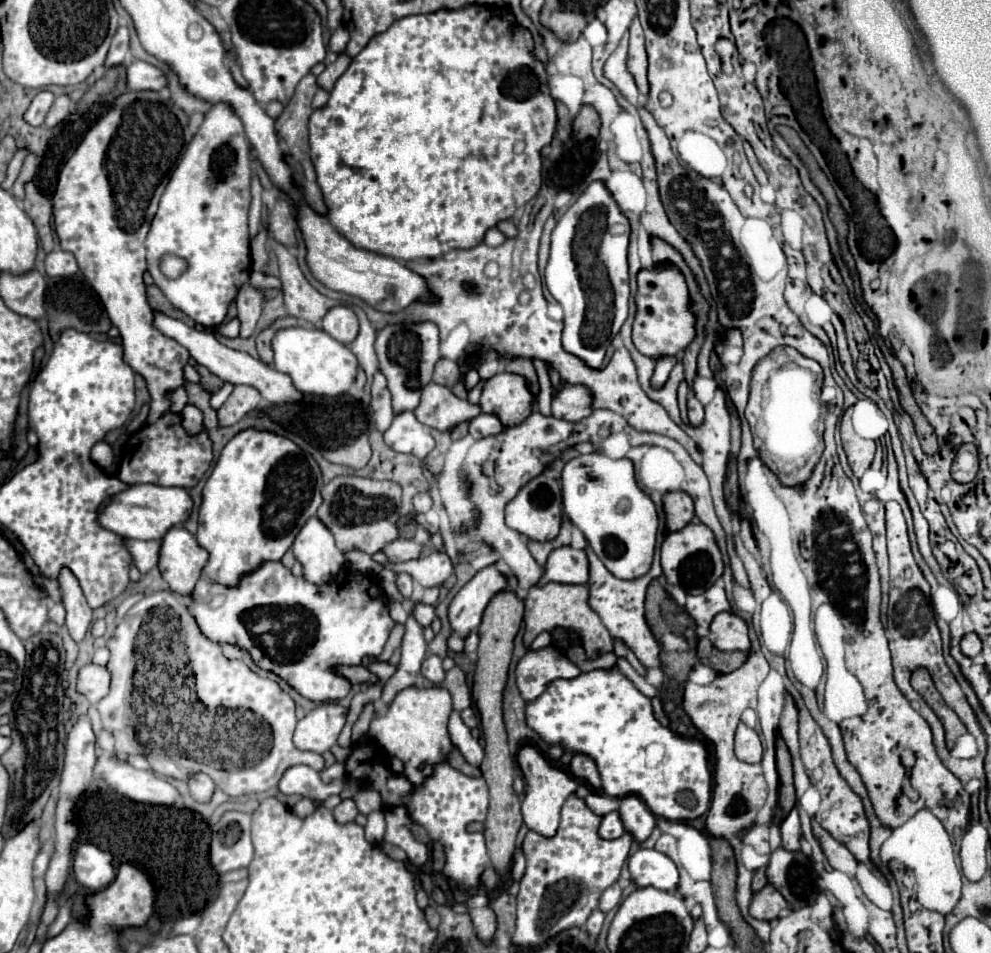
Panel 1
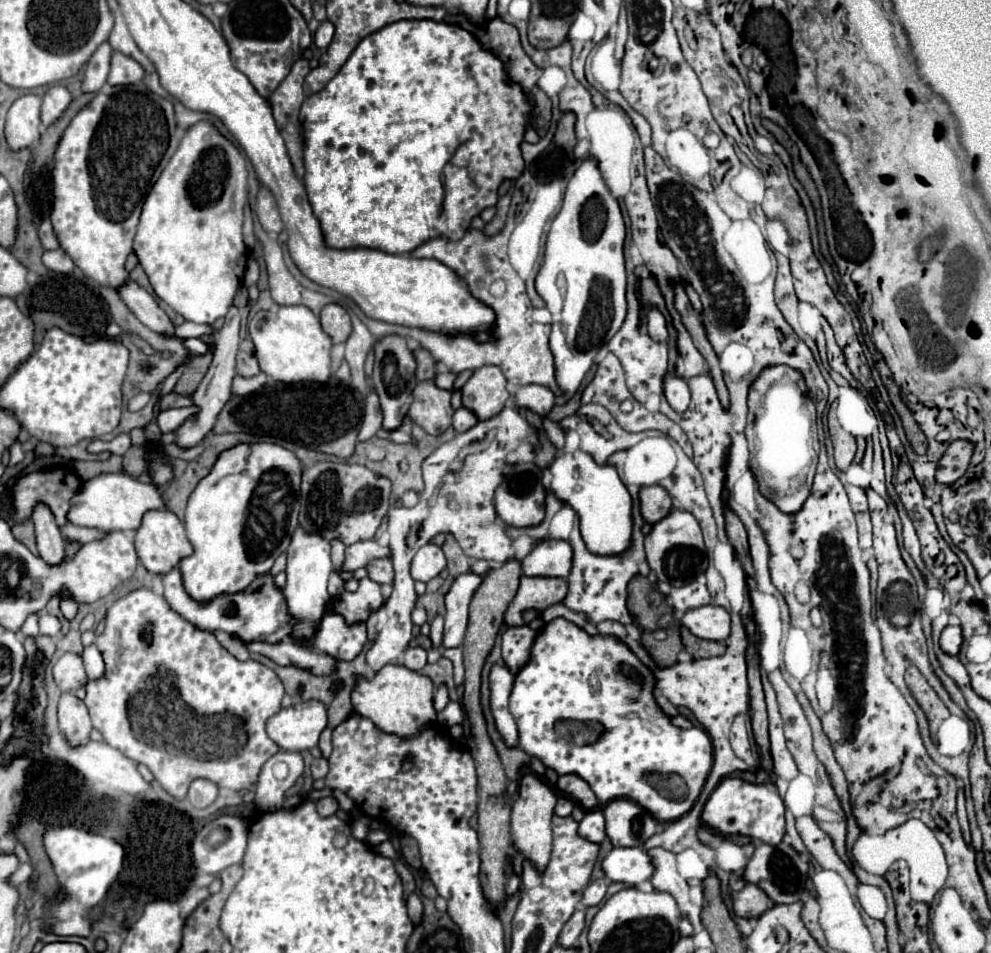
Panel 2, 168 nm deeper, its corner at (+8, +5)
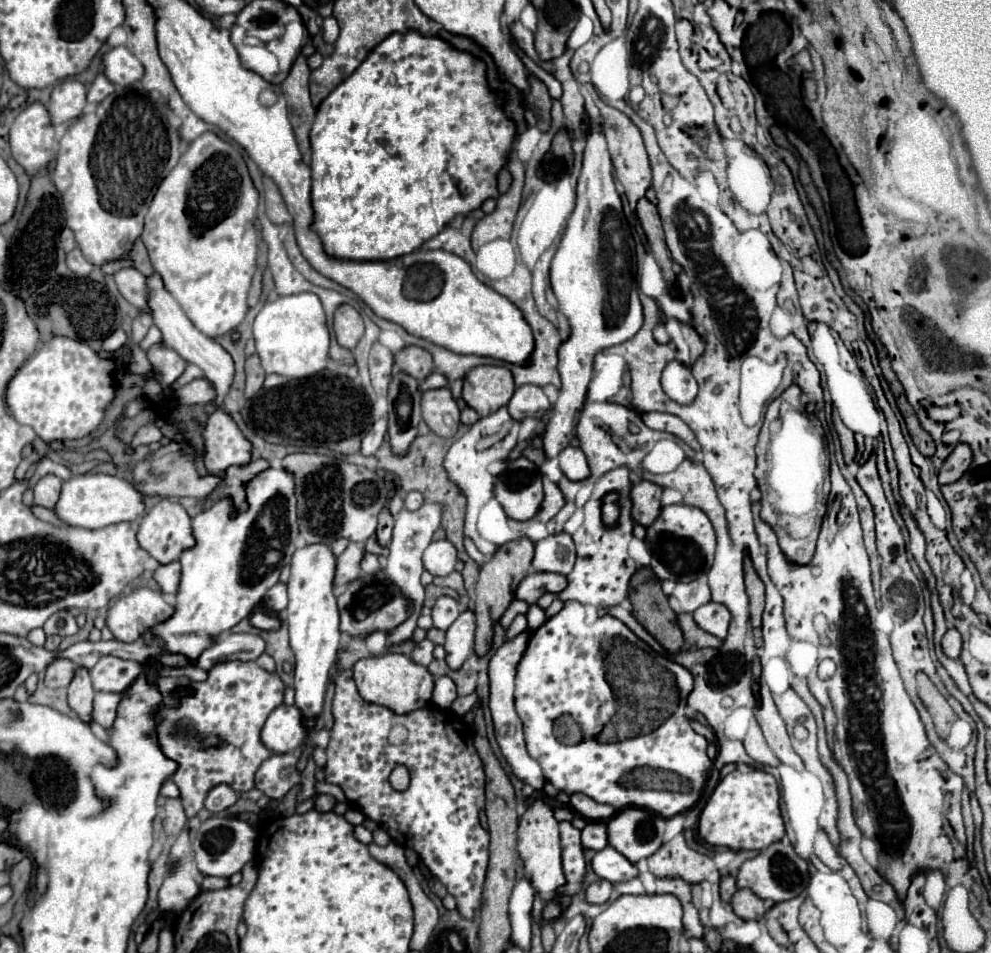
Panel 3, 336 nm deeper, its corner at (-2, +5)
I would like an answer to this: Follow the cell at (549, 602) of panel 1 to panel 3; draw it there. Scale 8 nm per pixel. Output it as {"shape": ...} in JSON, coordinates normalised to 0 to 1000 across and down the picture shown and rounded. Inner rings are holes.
{"shape":[[[534,599],[532,605],[522,614],[520,618],[520,626],[528,629],[532,633],[542,633],[542,629],[556,620],[556,622],[564,622],[566,618],[570,618],[572,608],[568,603],[562,601],[542,601],[542,599]]]}

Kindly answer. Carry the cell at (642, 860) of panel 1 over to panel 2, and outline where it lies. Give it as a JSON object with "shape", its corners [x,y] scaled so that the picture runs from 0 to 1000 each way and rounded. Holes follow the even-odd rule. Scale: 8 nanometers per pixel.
{"shape":[[[621,889],[608,901],[608,914],[617,924],[645,929],[657,922],[661,908],[649,889]]]}

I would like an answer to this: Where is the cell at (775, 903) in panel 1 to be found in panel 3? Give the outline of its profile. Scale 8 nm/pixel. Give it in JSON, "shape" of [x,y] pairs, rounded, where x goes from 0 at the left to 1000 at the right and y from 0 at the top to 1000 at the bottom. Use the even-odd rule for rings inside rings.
{"shape":[[[746,933],[738,941],[738,952],[748,964],[762,964],[766,966],[772,960],[772,948],[770,943],[762,941],[756,933]]]}

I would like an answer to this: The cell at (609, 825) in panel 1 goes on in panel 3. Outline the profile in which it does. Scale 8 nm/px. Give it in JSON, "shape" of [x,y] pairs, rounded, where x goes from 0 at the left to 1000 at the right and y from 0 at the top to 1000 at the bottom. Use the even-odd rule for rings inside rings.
{"shape":[[[594,861],[590,866],[590,870],[586,872],[586,885],[588,885],[590,891],[598,891],[598,893],[610,891],[615,887],[613,885],[613,874],[610,874],[610,866],[602,864],[602,861]]]}

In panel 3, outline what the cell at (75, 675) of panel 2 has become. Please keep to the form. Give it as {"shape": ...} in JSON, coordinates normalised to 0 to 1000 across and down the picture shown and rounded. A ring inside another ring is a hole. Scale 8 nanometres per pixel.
{"shape":[[[58,692],[55,696],[51,696],[47,700],[47,706],[45,706],[45,719],[51,721],[51,723],[58,723],[58,721],[68,721],[72,717],[72,706],[76,706],[76,698],[68,692]]]}

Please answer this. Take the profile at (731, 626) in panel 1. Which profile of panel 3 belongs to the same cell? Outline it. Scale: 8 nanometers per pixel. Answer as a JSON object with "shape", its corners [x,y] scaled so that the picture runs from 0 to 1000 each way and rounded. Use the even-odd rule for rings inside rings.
{"shape":[[[713,633],[709,637],[705,637],[701,643],[699,643],[703,656],[707,660],[711,660],[713,664],[726,668],[726,671],[732,671],[734,666],[734,658],[736,658],[736,652],[738,652],[738,643],[734,641],[734,637],[726,635],[726,633]]]}

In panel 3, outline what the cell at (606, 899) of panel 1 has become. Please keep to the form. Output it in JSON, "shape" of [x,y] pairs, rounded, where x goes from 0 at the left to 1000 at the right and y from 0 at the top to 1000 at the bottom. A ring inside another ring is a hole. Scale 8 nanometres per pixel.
{"shape":[[[608,922],[596,927],[596,929],[590,933],[590,945],[592,945],[592,948],[602,948],[602,950],[613,948],[613,945],[615,945],[615,939],[617,939],[617,931],[619,931],[619,929],[617,929],[615,924],[608,924]]]}

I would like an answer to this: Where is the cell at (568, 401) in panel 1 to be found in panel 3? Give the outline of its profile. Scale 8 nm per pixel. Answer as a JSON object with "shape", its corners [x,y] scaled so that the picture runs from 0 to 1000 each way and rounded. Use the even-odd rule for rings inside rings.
{"shape":[[[526,404],[526,406],[520,408],[512,429],[514,429],[514,435],[520,442],[528,442],[532,438],[546,440],[556,429],[556,423],[550,417],[546,406],[542,406],[542,404]]]}

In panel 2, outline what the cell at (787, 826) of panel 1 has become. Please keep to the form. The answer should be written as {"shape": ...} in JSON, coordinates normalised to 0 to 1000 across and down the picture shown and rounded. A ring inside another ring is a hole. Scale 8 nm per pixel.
{"shape":[[[732,815],[711,843],[707,859],[728,876],[758,876],[774,887],[786,887],[792,876],[792,845],[780,822],[758,824],[750,817]]]}

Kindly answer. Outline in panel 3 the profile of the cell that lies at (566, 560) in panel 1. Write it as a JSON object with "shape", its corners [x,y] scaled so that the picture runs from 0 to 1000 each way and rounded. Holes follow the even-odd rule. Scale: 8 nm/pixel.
{"shape":[[[562,559],[546,566],[540,572],[540,582],[536,593],[540,599],[572,603],[580,593],[580,572],[576,561]]]}

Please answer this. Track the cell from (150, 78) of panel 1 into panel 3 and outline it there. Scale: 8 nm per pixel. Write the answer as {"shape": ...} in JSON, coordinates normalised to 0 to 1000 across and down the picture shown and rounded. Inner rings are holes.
{"shape":[[[114,49],[102,60],[102,77],[116,89],[132,89],[144,81],[142,64],[128,49]]]}

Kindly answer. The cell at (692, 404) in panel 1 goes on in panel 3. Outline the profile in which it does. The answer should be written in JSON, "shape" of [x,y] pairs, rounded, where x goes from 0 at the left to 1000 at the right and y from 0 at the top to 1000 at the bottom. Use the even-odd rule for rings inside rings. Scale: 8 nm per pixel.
{"shape":[[[677,379],[667,393],[669,410],[683,423],[697,423],[703,417],[703,402],[697,387],[689,381]]]}

